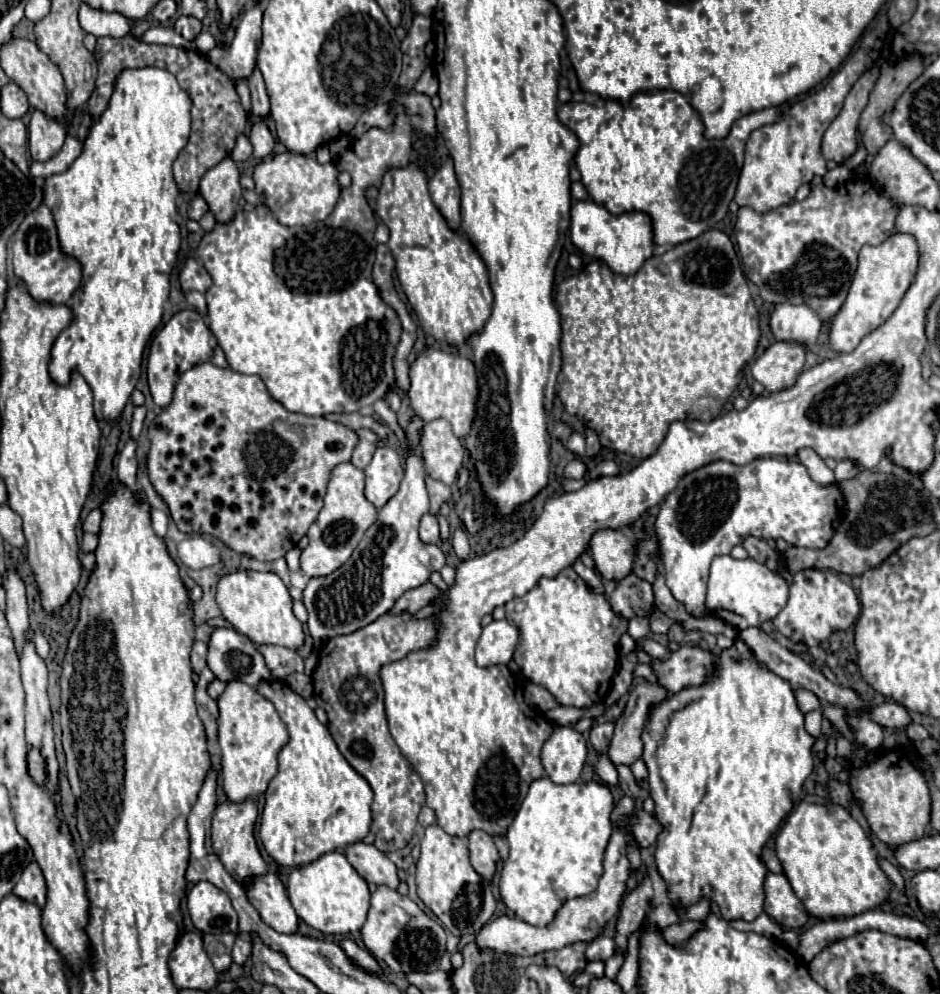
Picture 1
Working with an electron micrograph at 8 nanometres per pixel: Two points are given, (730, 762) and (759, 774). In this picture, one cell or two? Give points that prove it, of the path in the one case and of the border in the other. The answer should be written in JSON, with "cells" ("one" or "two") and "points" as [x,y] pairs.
{"cells":"one","points":[[745,770]]}

